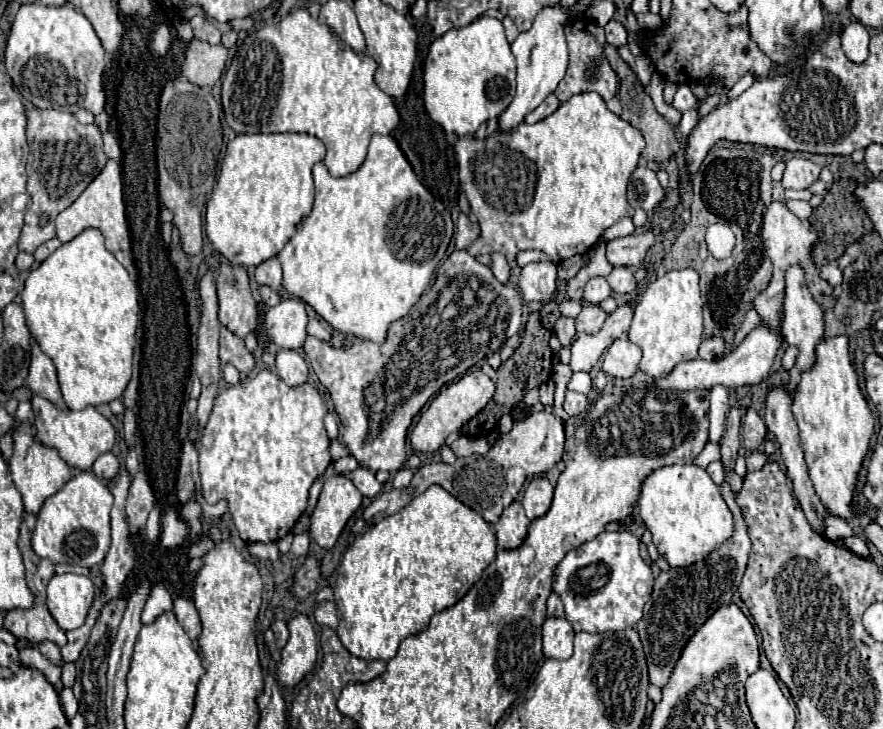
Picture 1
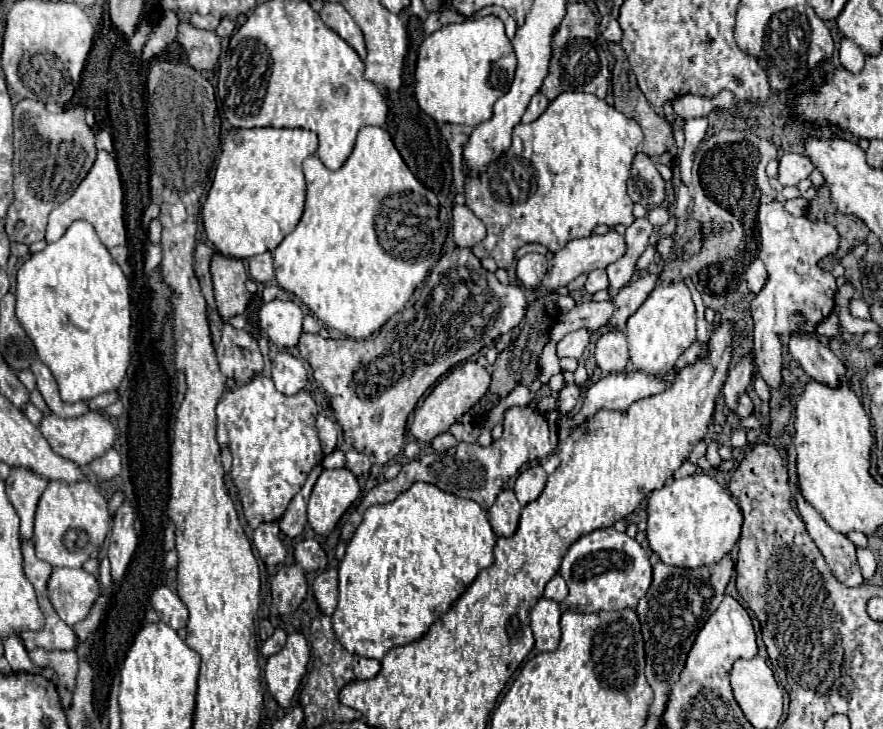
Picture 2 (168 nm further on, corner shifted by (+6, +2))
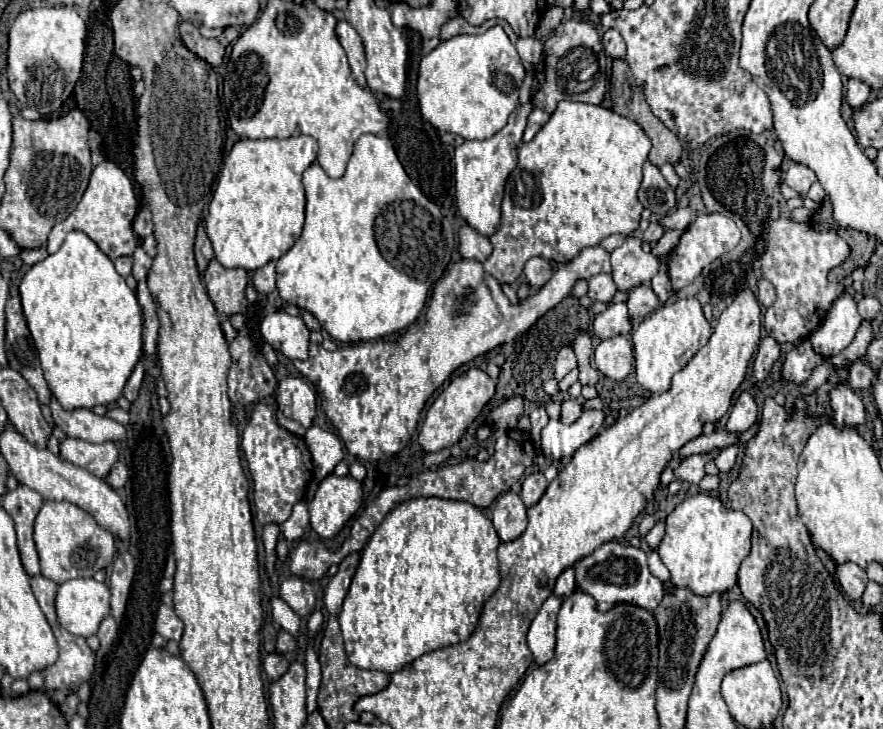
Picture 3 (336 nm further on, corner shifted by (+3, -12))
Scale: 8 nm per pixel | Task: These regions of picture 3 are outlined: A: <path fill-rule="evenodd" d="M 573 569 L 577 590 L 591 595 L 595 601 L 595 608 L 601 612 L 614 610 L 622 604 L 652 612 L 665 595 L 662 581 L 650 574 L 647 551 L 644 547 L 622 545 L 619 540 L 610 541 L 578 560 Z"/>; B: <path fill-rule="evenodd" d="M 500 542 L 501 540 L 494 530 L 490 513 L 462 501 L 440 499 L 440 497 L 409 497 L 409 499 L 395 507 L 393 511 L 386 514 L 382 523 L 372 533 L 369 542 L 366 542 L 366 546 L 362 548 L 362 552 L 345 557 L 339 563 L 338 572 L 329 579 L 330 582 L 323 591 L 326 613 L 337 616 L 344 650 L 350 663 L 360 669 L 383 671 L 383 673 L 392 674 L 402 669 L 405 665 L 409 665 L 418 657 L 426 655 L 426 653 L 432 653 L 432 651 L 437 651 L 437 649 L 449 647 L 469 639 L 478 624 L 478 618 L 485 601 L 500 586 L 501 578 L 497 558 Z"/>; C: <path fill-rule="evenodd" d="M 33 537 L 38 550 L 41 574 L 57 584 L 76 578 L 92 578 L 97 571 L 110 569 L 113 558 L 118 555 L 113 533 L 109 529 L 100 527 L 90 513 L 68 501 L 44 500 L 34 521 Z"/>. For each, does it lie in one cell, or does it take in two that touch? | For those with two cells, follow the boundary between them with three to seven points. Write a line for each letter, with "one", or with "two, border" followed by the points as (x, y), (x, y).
A: one
B: two, border (359, 553), (357, 567), (353, 572), (347, 593), (343, 598), (337, 616)
C: one

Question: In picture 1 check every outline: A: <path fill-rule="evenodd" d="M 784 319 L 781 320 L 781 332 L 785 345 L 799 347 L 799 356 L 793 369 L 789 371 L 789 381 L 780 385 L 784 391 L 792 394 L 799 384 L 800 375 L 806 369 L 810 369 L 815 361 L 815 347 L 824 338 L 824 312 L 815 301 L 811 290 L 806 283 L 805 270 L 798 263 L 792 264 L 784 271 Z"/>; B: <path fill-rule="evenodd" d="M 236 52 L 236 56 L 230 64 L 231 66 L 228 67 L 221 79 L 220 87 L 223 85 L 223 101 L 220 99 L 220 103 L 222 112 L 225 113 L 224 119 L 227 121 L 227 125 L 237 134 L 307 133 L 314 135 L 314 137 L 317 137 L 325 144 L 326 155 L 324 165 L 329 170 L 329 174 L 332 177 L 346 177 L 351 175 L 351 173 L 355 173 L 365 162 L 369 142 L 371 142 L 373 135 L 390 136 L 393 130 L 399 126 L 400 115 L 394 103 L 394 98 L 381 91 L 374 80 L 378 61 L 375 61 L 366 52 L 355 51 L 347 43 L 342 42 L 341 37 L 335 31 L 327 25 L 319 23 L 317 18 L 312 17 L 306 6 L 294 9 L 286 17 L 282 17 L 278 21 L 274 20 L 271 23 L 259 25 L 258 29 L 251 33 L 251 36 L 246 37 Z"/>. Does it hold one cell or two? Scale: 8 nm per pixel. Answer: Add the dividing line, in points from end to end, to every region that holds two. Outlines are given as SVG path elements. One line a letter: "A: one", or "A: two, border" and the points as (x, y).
A: one
B: one

